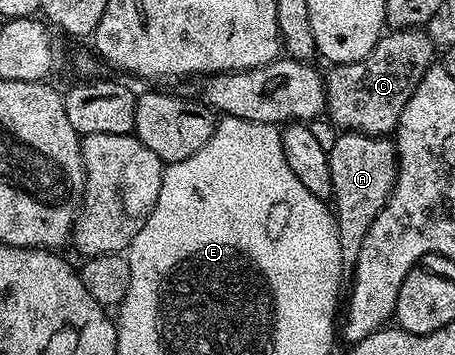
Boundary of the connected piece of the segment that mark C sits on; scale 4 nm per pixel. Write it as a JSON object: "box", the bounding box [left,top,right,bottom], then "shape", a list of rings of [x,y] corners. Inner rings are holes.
{"box":[324,28,436,138],"shape":[[[394,28],[389,32],[383,33],[379,38],[378,43],[372,48],[372,52],[368,52],[368,56],[359,62],[343,62],[341,64],[334,64],[329,67],[328,73],[325,75],[324,81],[326,83],[326,109],[324,111],[325,117],[330,117],[336,125],[338,130],[352,133],[367,134],[369,137],[381,138],[383,136],[393,135],[394,131],[398,129],[398,121],[400,120],[400,112],[404,112],[404,104],[408,104],[408,100],[412,96],[412,92],[420,84],[420,80],[424,76],[424,72],[432,65],[436,58],[436,50],[434,54],[434,46],[430,43],[430,38],[426,35],[427,31],[422,28]]]}

